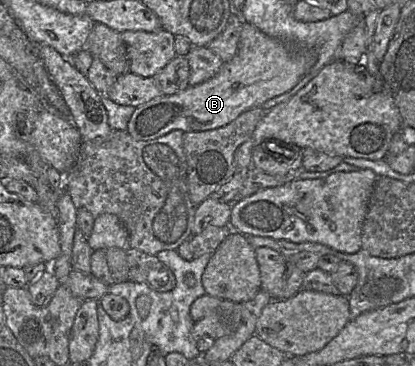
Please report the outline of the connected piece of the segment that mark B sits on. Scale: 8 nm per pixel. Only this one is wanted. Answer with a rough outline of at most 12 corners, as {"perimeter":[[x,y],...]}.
{"perimeter":[[243,23],[209,80],[135,108],[136,140],[223,127],[316,62]]}

